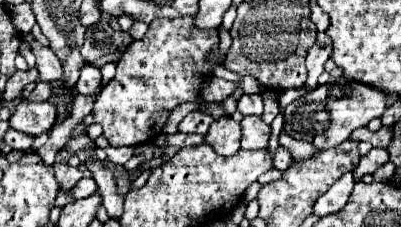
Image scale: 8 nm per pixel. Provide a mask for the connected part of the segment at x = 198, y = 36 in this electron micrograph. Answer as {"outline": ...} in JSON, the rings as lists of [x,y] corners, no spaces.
{"outline":[[[194,17],[152,21],[148,33],[126,47],[116,77],[102,89],[94,103],[92,115],[94,121],[104,127],[104,137],[114,147],[136,147],[148,143],[162,133],[170,111],[184,101],[200,103],[200,111],[214,119],[228,117],[222,103],[206,103],[200,95],[204,79],[212,75],[216,65],[224,65],[226,53],[218,49],[218,43],[218,29],[202,31],[194,27]]]}

